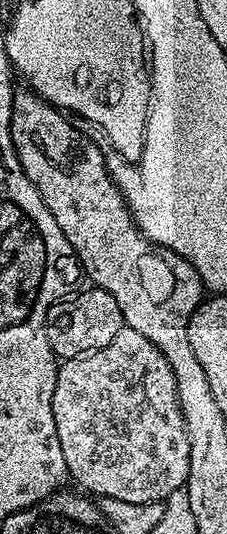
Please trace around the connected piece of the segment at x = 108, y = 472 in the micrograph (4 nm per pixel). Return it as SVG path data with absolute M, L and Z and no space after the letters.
M121 328L103 350L61 360L51 410L69 476L77 479L86 493L97 498L119 498L119 502L159 504L188 485L191 442L179 406L175 370L171 370L171 362L167 362L159 346L143 338L139 330Z

